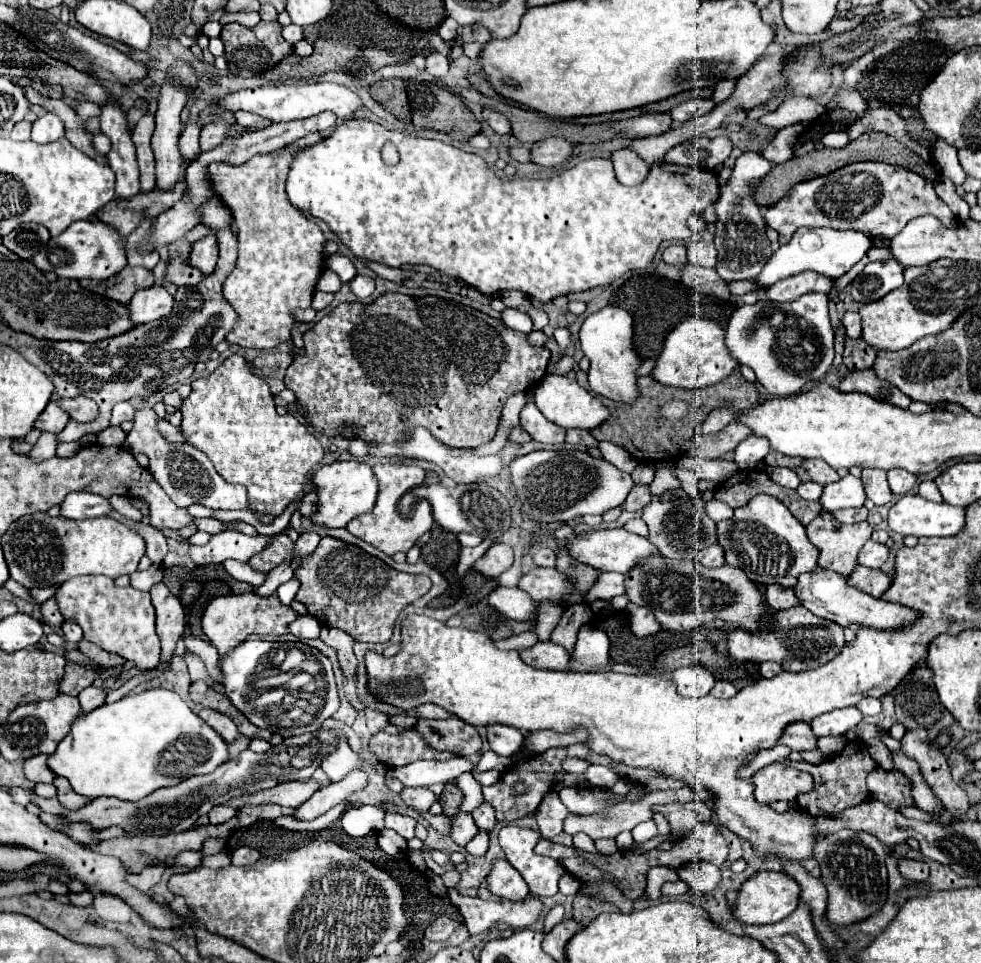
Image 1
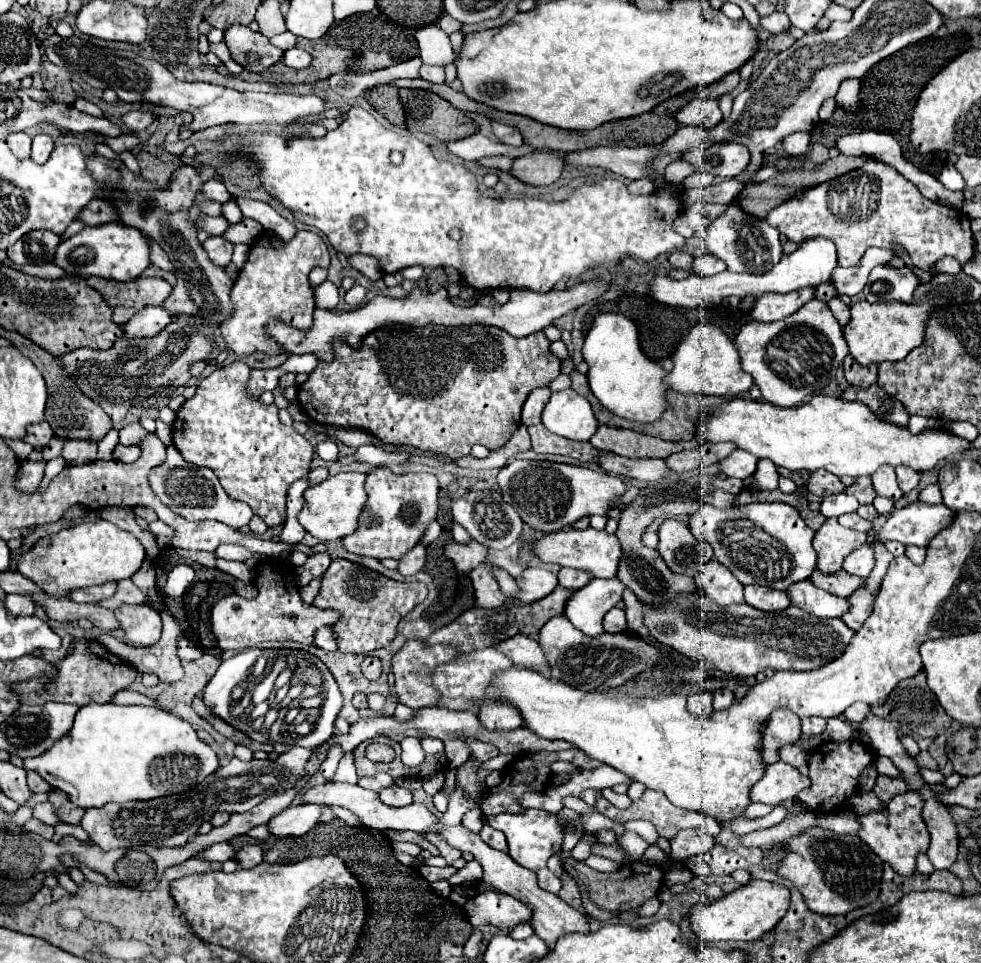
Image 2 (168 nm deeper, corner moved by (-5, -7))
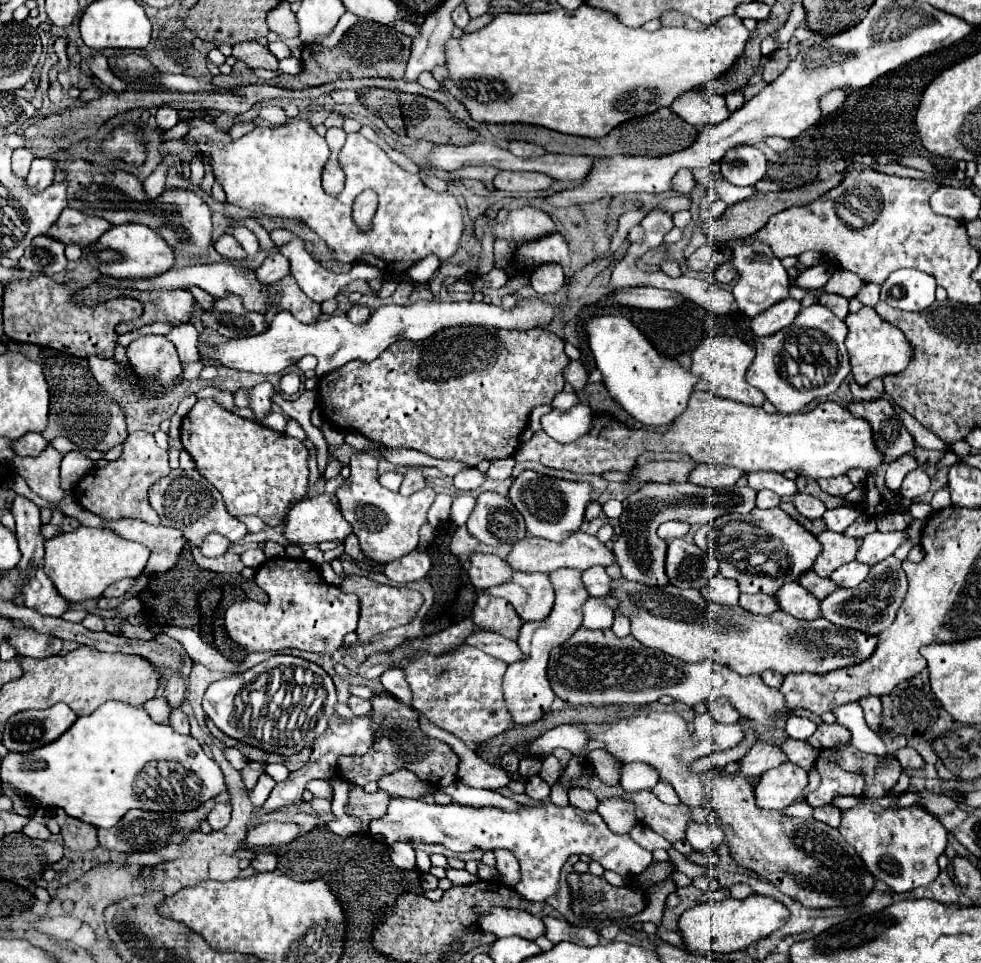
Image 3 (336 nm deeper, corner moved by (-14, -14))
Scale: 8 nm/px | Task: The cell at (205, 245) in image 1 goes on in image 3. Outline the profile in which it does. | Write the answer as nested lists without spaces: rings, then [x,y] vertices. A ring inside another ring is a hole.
[[[223,234],[213,246],[227,260],[243,260],[245,258],[245,250],[241,248],[241,244],[235,238],[231,238],[231,234]]]

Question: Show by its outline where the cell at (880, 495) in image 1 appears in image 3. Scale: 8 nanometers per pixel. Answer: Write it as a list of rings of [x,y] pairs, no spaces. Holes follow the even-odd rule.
[[[905,454],[905,456],[897,458],[897,460],[893,460],[893,462],[887,466],[887,474],[885,474],[887,488],[889,488],[891,492],[897,492],[897,494],[899,494],[899,488],[901,488],[903,478],[905,478],[911,470],[915,470],[915,468],[917,468],[917,460],[915,460],[915,456],[911,456],[911,454]]]

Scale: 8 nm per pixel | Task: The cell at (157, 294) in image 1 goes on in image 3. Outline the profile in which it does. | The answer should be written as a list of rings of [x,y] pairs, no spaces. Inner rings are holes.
[[[147,334],[127,346],[127,358],[137,376],[145,382],[145,392],[159,396],[167,384],[181,376],[181,362],[167,336]]]

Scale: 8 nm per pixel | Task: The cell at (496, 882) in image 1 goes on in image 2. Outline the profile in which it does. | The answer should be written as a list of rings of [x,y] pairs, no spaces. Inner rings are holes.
[[[494,891],[468,899],[464,911],[474,927],[494,925],[512,931],[516,925],[528,923],[532,919],[532,911],[522,901],[506,893],[494,893]]]

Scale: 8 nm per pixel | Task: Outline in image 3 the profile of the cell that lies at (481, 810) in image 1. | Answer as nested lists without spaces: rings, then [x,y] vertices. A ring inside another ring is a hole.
[[[505,848],[501,850],[495,850],[495,858],[497,858],[497,870],[503,874],[505,878],[505,884],[507,886],[515,886],[521,878],[521,872],[519,872],[519,860],[515,860],[513,852],[505,852]]]

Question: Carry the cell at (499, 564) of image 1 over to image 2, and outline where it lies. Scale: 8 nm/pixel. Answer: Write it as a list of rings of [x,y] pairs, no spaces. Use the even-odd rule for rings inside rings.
[[[478,565],[470,571],[470,579],[474,585],[474,597],[476,605],[482,609],[496,609],[504,605],[506,597],[502,595],[498,583],[492,575],[492,565]]]

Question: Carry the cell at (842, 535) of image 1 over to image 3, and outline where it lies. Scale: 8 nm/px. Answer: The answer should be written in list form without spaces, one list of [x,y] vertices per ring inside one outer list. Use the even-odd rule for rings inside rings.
[[[831,530],[821,532],[817,540],[821,542],[823,552],[813,564],[813,572],[819,576],[831,576],[835,568],[855,560],[855,552],[859,550],[859,544],[861,544],[861,540],[857,538],[849,538],[845,534],[831,532]]]

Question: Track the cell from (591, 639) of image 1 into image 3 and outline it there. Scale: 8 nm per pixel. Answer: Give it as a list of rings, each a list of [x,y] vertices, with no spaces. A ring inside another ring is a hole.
[[[589,596],[583,604],[583,628],[589,630],[605,630],[611,628],[615,612],[605,604],[605,598]]]

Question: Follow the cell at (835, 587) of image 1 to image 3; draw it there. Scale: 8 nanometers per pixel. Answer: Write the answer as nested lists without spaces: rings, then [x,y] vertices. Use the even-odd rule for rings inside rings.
[[[799,582],[783,584],[783,588],[779,588],[775,598],[783,612],[787,612],[799,620],[821,618],[821,614],[819,614],[821,602],[815,600],[815,596],[811,596],[811,592],[807,592]]]

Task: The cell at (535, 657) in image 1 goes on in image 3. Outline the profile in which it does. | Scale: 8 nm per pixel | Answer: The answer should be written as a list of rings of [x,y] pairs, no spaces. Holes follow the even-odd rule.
[[[475,632],[467,638],[467,644],[475,646],[475,648],[483,650],[485,654],[489,654],[493,658],[499,658],[507,664],[519,662],[523,658],[523,652],[521,652],[521,648],[517,646],[515,640],[493,634],[493,632]]]

